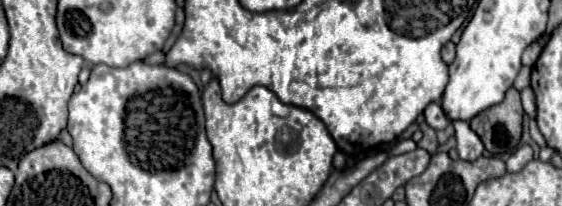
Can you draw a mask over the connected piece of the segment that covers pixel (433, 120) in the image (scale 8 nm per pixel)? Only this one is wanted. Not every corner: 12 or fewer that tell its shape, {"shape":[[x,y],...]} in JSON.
{"shape":[[437,102],[425,108],[431,128],[443,130],[451,124]]}

